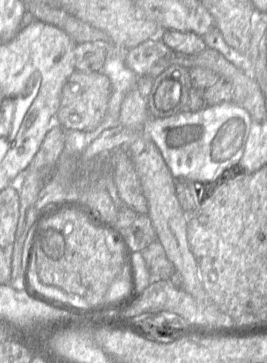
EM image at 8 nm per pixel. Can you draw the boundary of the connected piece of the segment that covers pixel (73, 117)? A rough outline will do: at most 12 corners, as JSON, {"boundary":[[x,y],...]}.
{"boundary":[[75,69],[62,88],[56,124],[96,129],[111,81]]}

